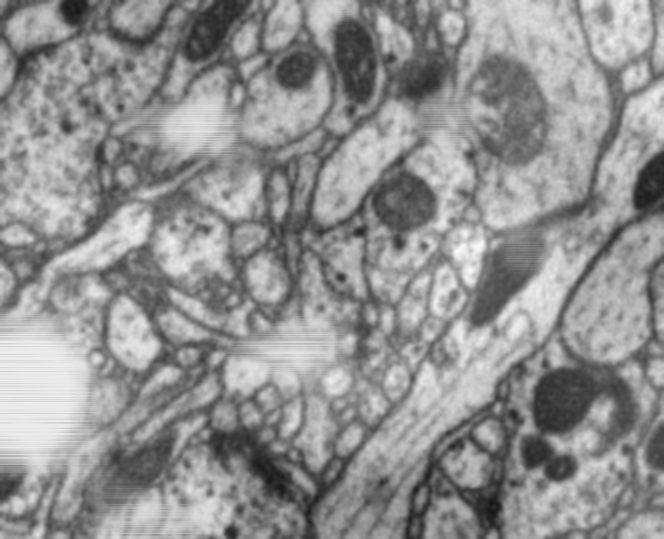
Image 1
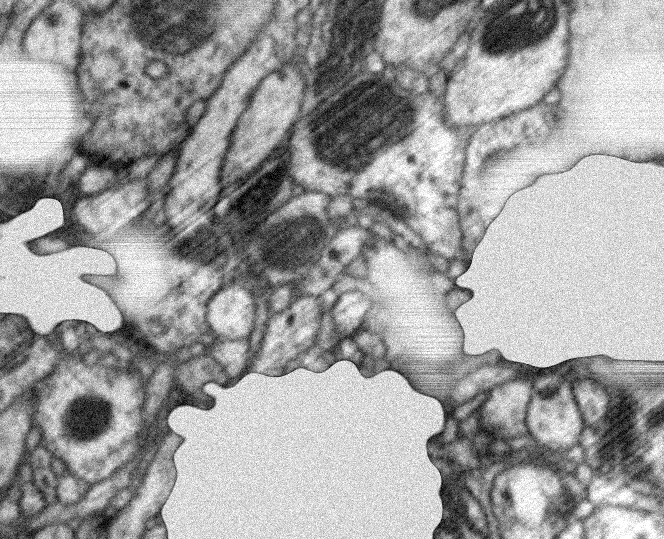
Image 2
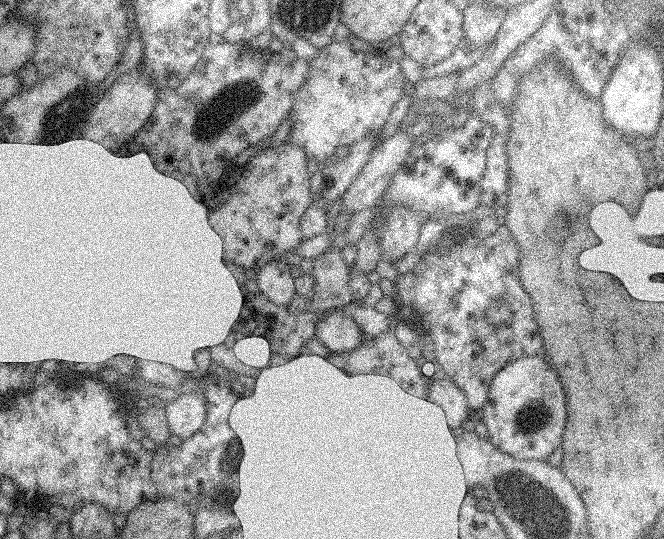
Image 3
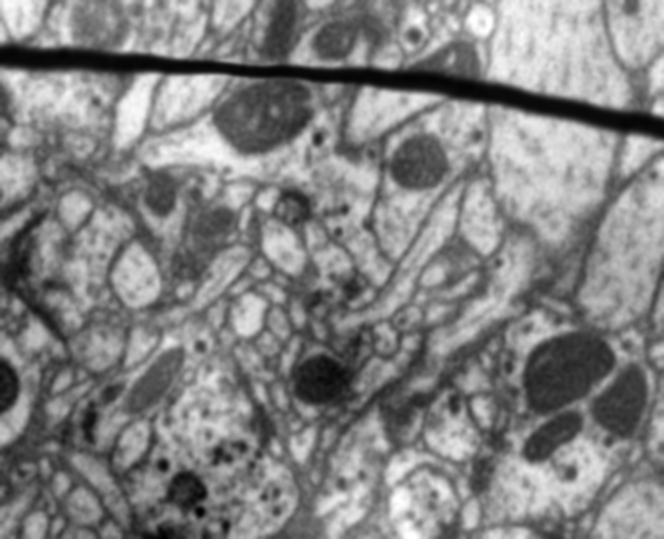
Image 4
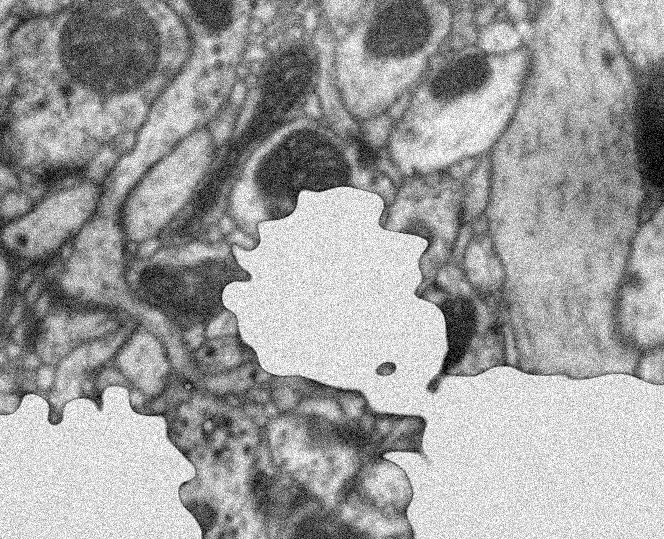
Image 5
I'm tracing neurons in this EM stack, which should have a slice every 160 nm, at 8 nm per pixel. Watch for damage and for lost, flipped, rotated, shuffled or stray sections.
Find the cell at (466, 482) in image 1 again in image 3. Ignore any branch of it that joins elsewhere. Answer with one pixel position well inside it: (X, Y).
(448, 406)

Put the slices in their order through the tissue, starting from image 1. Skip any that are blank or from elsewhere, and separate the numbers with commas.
1, 4, 2, 5, 3

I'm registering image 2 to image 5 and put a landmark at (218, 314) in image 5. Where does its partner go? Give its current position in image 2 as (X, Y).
(309, 269)

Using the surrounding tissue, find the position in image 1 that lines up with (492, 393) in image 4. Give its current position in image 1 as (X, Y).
(502, 421)

